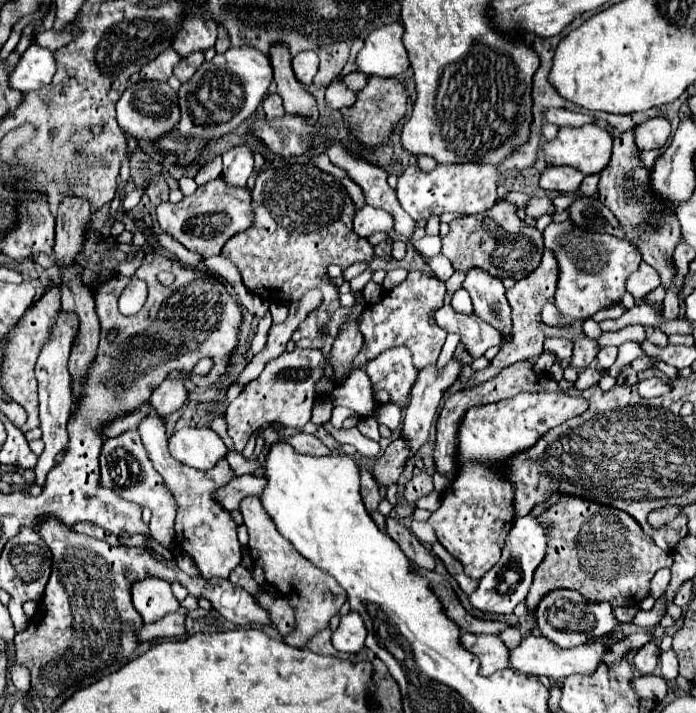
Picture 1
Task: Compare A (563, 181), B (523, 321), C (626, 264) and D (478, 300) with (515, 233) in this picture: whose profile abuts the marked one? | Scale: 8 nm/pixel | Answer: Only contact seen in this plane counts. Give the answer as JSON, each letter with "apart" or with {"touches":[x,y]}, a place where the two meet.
{"A":"apart","B":{"touches":[535,269]},"C":{"touches":[543,241]},"D":{"touches":[485,271]}}

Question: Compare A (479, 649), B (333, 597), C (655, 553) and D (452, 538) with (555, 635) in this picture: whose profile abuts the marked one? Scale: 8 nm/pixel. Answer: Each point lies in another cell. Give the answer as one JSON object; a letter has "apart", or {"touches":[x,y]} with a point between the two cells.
{"A":"apart","B":"apart","C":{"touches":[575,590]},"D":"apart"}

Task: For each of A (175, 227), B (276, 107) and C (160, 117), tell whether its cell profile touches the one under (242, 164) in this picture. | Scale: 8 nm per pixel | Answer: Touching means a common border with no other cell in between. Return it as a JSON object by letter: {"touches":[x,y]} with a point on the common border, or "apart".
{"A":{"touches":[229,185]},"B":"apart","C":"apart"}

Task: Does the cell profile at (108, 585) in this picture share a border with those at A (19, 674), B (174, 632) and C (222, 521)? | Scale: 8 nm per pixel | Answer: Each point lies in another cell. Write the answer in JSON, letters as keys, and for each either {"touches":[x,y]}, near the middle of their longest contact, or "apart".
{"A":{"touches":[25,668]},"B":{"touches":[137,633]},"C":{"touches":[214,578]}}

